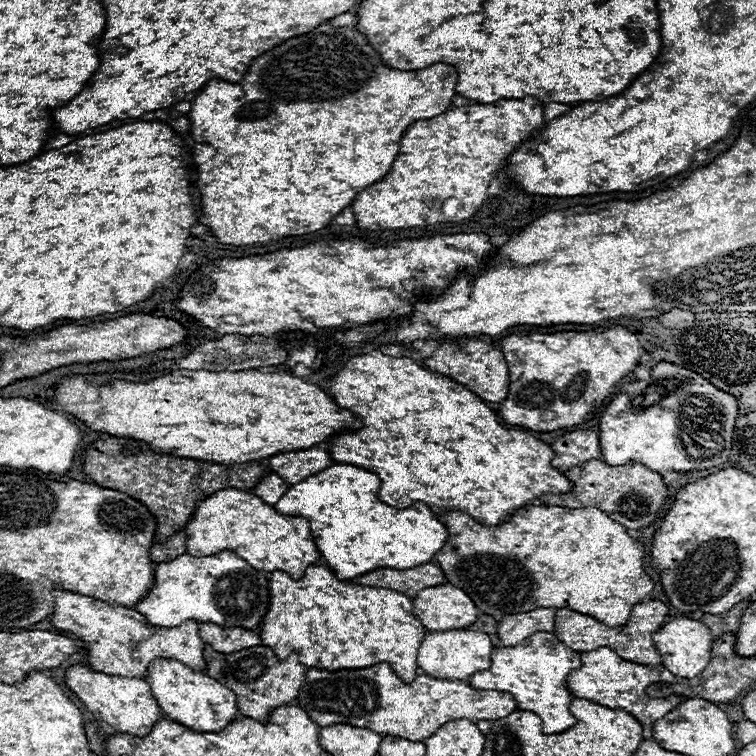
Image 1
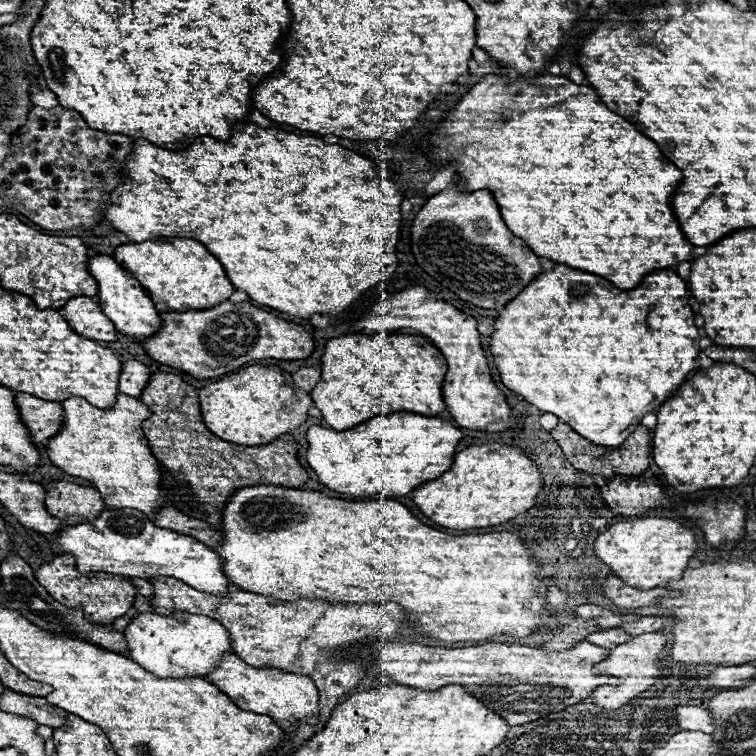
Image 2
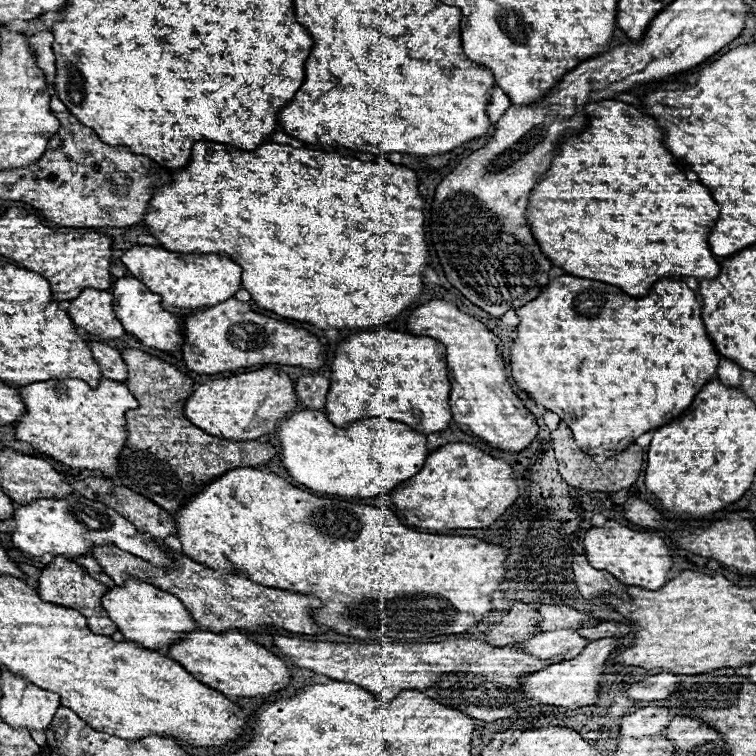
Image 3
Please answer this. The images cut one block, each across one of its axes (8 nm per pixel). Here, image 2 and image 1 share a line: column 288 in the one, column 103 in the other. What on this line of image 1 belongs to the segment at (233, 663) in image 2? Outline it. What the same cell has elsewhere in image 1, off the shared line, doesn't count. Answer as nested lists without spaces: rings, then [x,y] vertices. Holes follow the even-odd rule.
[[[72,666],[66,672],[66,684],[98,720],[110,724],[116,732],[144,738],[152,730],[152,726],[164,716],[144,678],[108,676],[84,666]]]

